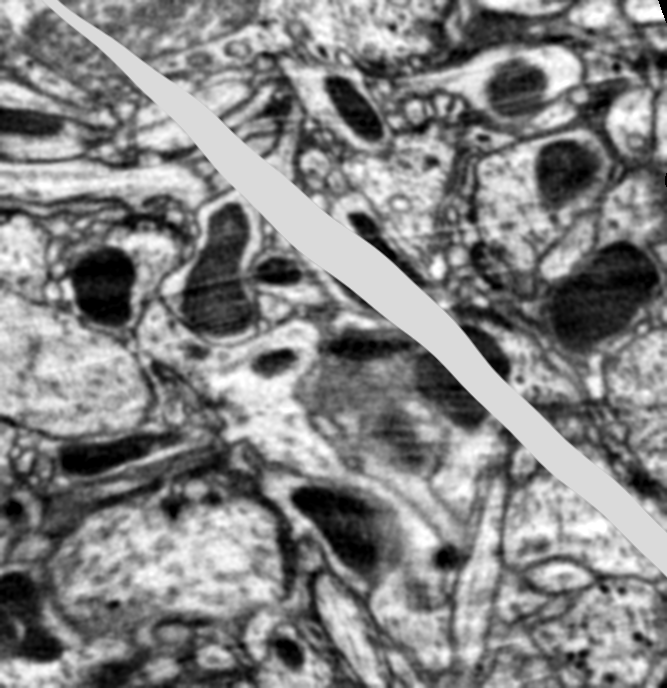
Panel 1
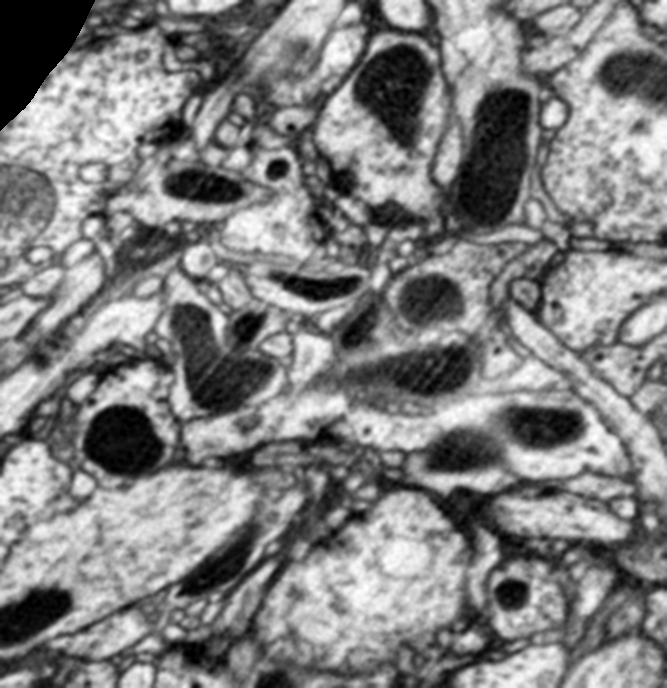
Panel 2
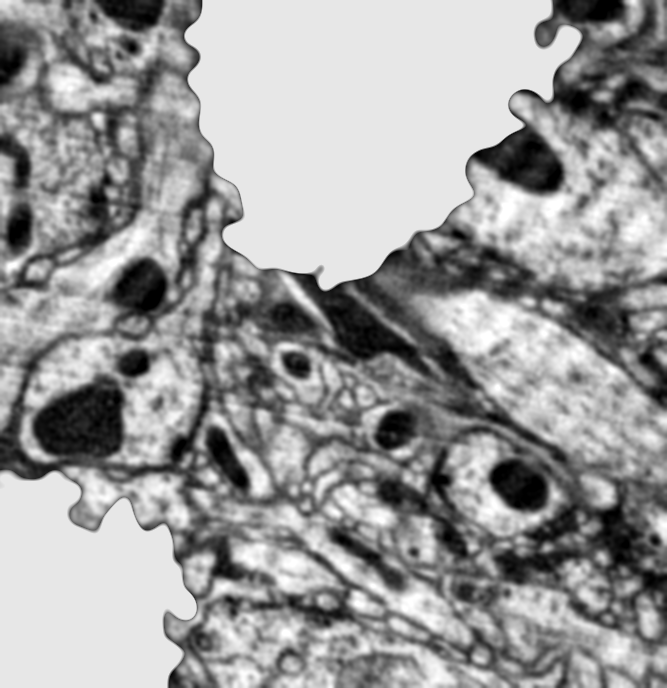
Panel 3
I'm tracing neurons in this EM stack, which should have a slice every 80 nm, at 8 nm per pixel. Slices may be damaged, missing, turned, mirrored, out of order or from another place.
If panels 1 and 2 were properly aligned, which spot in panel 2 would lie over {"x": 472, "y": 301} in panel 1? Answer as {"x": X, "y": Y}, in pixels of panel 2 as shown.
{"x": 397, "y": 257}

